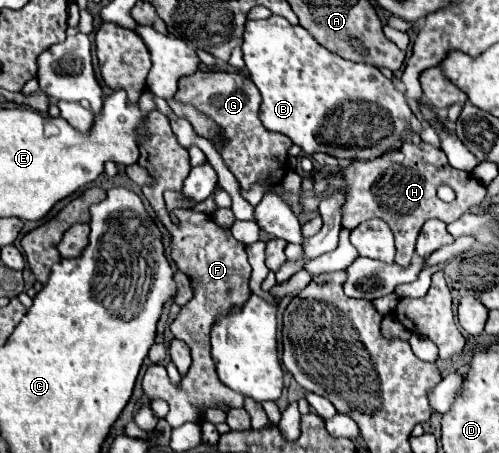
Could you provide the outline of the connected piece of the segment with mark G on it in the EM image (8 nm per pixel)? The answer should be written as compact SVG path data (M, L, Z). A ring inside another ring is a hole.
M198 70L192 76L184 76L178 82L178 92L174 94L182 104L196 104L204 116L216 122L220 128L220 136L224 136L224 148L218 144L214 148L222 156L228 170L236 176L242 190L252 188L252 184L268 184L276 186L282 182L286 174L286 160L292 142L288 136L280 132L268 132L264 124L260 124L258 108L260 108L260 90L254 86L250 78L240 72L214 72L214 70Z

